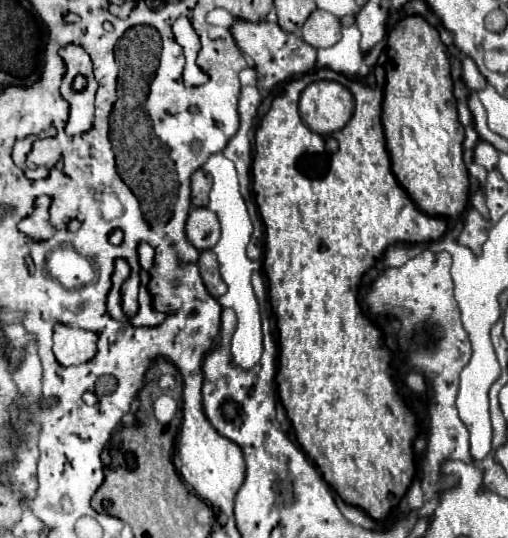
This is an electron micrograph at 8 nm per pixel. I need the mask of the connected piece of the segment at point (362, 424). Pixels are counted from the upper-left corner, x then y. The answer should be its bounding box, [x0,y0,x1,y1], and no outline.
[251,74,447,520]

